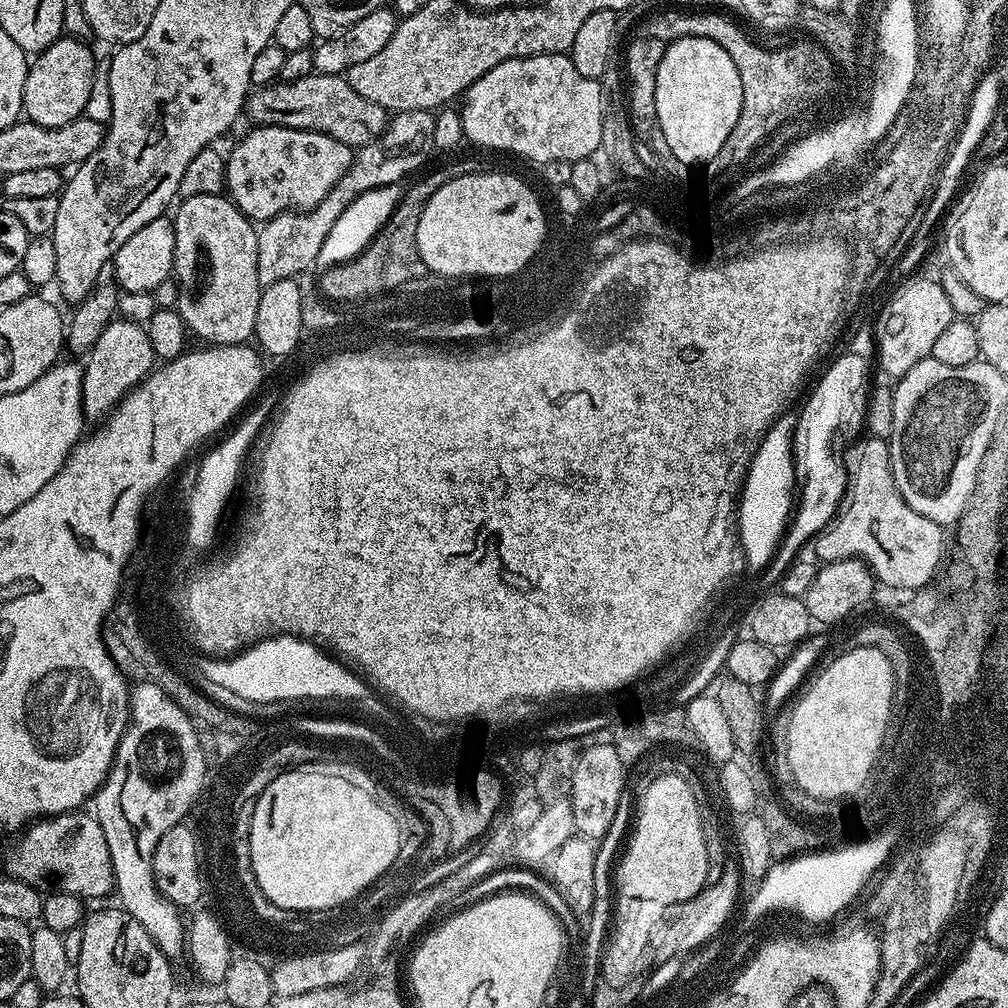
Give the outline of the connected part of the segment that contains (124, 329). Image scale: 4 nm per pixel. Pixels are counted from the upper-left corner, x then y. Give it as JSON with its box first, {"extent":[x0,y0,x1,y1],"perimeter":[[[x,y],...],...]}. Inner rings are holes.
{"extent":[83,318,157,422],"perimeter":[[[115,318],[110,321],[91,351],[87,353],[88,364],[83,365],[84,415],[89,421],[100,422],[124,399],[127,392],[136,388],[153,371],[157,363],[150,346],[148,329],[143,323],[132,318]]]}

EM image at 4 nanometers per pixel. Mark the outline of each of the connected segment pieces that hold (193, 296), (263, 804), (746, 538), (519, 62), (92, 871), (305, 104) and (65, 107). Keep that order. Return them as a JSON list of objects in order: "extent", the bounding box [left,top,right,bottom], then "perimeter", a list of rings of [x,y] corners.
[{"extent":[172,194,262,346],"perimeter":[[[198,194],[196,197],[186,197],[179,201],[180,209],[177,210],[176,216],[172,220],[174,226],[174,277],[180,285],[180,293],[175,305],[175,309],[179,312],[184,320],[184,325],[188,327],[189,333],[193,337],[201,336],[201,341],[207,342],[212,346],[219,346],[221,344],[242,344],[253,339],[256,325],[259,321],[258,302],[260,301],[260,294],[262,285],[258,282],[258,238],[256,233],[258,231],[257,225],[249,220],[231,199],[224,194]]]},{"extent":[249,770,398,911],"perimeter":[[[289,770],[281,773],[276,780],[256,799],[253,808],[252,825],[249,828],[249,858],[252,860],[253,874],[256,875],[258,886],[262,894],[274,906],[289,908],[296,911],[319,910],[322,906],[338,906],[345,904],[352,896],[355,888],[360,888],[361,882],[367,882],[370,874],[378,871],[378,866],[386,863],[386,858],[394,851],[394,838],[398,835],[397,822],[373,797],[367,796],[360,789],[355,789],[350,782],[340,778],[335,771],[331,772],[308,772],[312,770]]]},{"extent":[732,419,797,574],"perimeter":[[[797,419],[776,424],[775,431],[768,436],[763,451],[759,455],[749,457],[749,464],[745,473],[740,476],[742,480],[742,494],[734,495],[732,510],[742,514],[747,522],[734,526],[734,550],[740,550],[738,568],[745,574],[751,573],[752,568],[760,568],[767,560],[771,561],[776,555],[777,547],[782,539],[781,533],[772,529],[768,520],[789,519],[794,508],[794,433]]]},{"extent":[458,52,603,166],"perimeter":[[[551,52],[504,60],[475,80],[463,93],[463,100],[464,105],[459,105],[458,111],[465,137],[484,148],[497,148],[500,152],[525,156],[536,166],[551,159],[586,160],[593,155],[592,151],[600,148],[603,114],[601,85],[595,79],[583,77],[568,54]]]},{"extent":[7,810,116,901],"perimeter":[[[84,810],[64,812],[60,816],[45,816],[29,824],[19,833],[15,841],[17,844],[8,856],[7,875],[16,876],[41,890],[69,892],[89,901],[96,900],[99,896],[111,897],[116,879],[110,862],[110,846],[106,846],[106,834],[102,834],[102,826],[97,822],[95,815],[88,813],[87,816],[86,813]]]},{"extent":[245,71,390,150],"perimeter":[[[317,71],[305,76],[305,78],[276,82],[272,85],[261,87],[249,93],[248,99],[245,100],[245,106],[252,106],[252,108],[276,108],[276,110],[284,110],[284,108],[288,108],[288,110],[312,108],[312,110],[320,112],[320,116],[324,116],[324,120],[332,122],[330,130],[334,130],[334,138],[353,150],[359,150],[368,144],[377,143],[382,133],[388,128],[390,119],[389,109],[362,98],[362,94],[358,94],[358,90],[354,90],[350,86],[347,77],[343,75],[323,75]]]},{"extent":[23,34,97,128],"perimeter":[[[64,34],[60,39],[55,40],[46,51],[39,53],[31,61],[24,87],[23,115],[27,119],[33,120],[38,126],[57,128],[58,126],[66,126],[72,120],[79,120],[85,115],[85,100],[90,98],[91,84],[95,80],[97,63],[97,57],[92,56],[88,46],[87,43],[77,42],[73,36]]]}]

